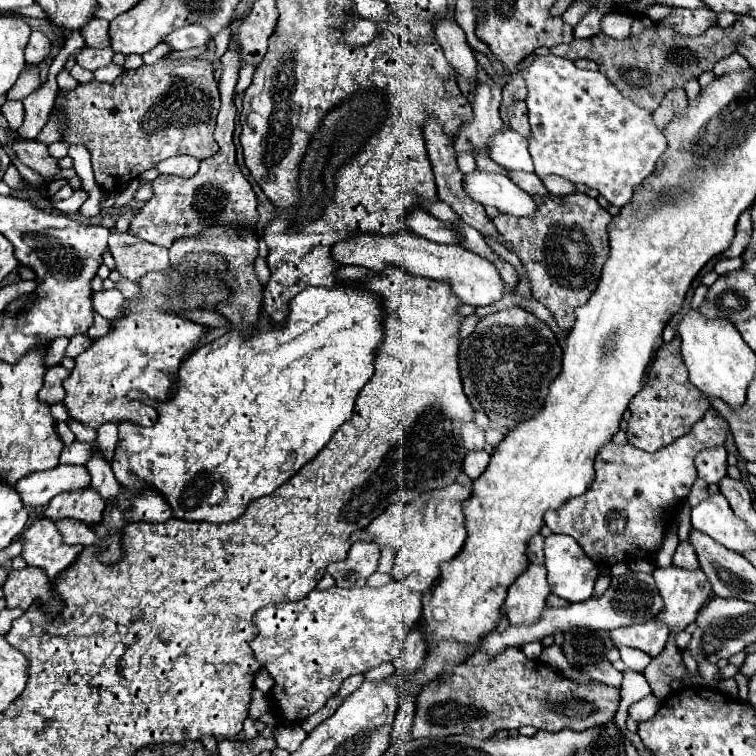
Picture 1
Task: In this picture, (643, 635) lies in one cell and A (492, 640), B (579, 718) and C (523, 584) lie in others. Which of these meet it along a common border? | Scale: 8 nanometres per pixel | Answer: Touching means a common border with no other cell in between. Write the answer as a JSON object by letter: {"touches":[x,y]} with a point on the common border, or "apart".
{"A":{"touches":[632,624]},"B":"apart","C":"apart"}

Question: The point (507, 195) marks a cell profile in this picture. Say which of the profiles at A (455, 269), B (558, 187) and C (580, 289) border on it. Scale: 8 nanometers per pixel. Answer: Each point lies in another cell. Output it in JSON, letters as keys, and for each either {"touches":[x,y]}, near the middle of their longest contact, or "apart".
{"A":"apart","B":"apart","C":{"touches":[524,216]}}

